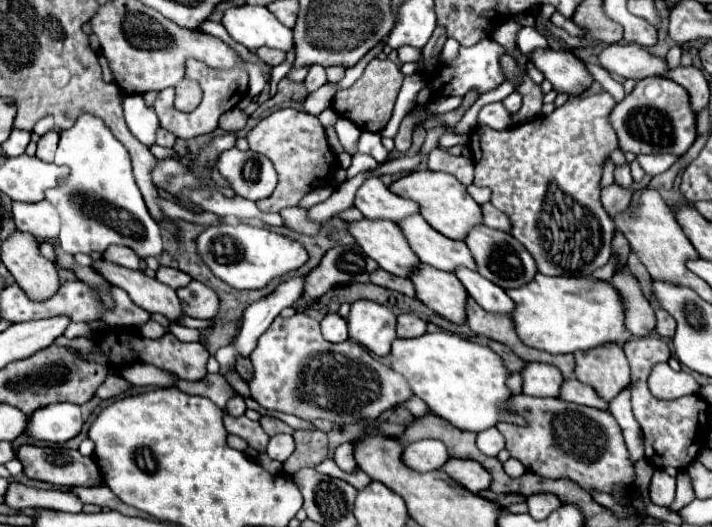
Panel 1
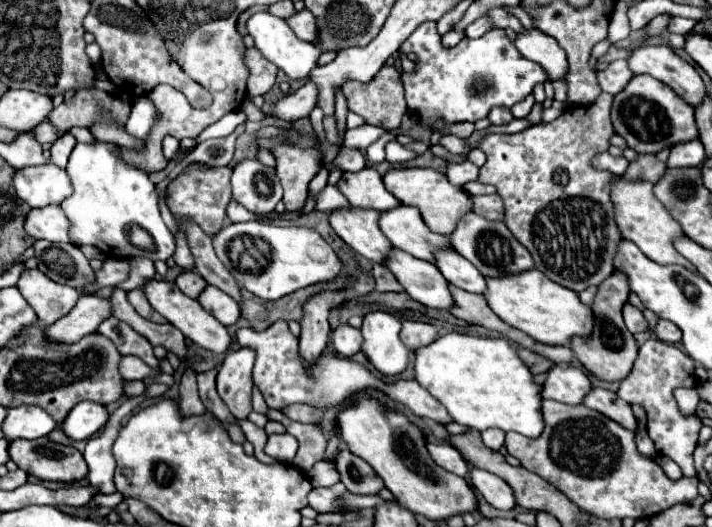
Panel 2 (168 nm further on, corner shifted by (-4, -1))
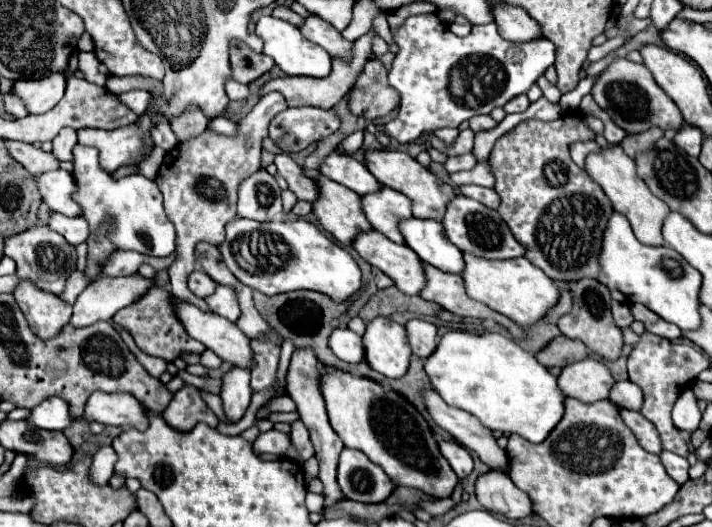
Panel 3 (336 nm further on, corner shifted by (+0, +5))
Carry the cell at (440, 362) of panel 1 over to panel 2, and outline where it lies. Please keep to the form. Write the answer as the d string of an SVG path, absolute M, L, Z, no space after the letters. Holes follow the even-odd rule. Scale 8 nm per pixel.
M447 333L415 351L415 381L447 409L453 421L465 427L477 431L499 427L531 439L543 431L541 385L533 383L533 375L507 339Z

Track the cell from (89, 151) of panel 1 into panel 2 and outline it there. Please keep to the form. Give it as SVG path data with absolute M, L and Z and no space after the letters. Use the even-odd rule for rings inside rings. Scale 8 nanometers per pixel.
M103 141L77 143L71 151L67 173L75 191L71 197L63 199L61 209L71 223L69 237L73 245L93 245L105 255L117 255L123 259L143 255L151 261L167 261L173 255L175 241L161 219L155 187L143 169L137 169L123 159L119 145ZM131 227L145 229L153 239L153 249L135 247L129 237Z

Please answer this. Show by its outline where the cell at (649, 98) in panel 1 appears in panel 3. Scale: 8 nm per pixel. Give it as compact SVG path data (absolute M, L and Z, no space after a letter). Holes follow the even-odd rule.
M613 59L597 77L593 89L593 99L597 105L609 113L609 117L627 133L641 133L649 127L679 129L683 125L683 117L671 97L655 83L649 69L641 63L633 63L629 59Z

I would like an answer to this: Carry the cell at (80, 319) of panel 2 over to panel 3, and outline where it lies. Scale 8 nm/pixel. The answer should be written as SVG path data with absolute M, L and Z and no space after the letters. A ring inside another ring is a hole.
M139 273L129 277L101 275L77 297L71 323L75 327L87 327L101 319L109 321L119 309L141 299L151 287L155 287L155 279L141 277Z

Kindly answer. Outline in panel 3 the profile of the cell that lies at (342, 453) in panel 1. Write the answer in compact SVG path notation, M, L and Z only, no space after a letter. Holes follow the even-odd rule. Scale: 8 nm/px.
M347 447L339 457L337 483L347 499L359 503L383 503L397 487L363 451Z

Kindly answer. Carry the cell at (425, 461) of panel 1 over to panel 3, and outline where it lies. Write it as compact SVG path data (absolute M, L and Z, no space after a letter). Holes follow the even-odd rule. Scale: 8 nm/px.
M441 441L439 449L441 449L443 457L451 463L451 467L457 473L459 479L469 477L469 473L473 471L473 459L471 459L471 455L465 447L461 447L457 443L451 443L451 441Z

